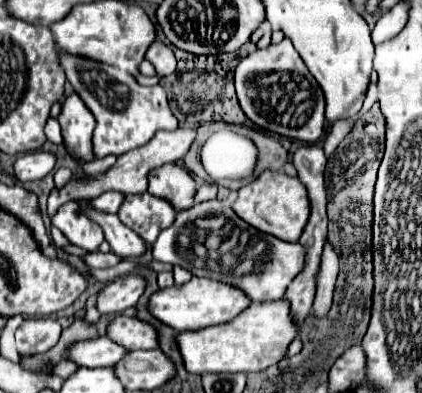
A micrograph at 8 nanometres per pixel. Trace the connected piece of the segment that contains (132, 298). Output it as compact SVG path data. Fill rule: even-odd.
M140 275L118 277L98 293L98 311L122 313L124 309L138 303L144 289L146 289L146 279Z

